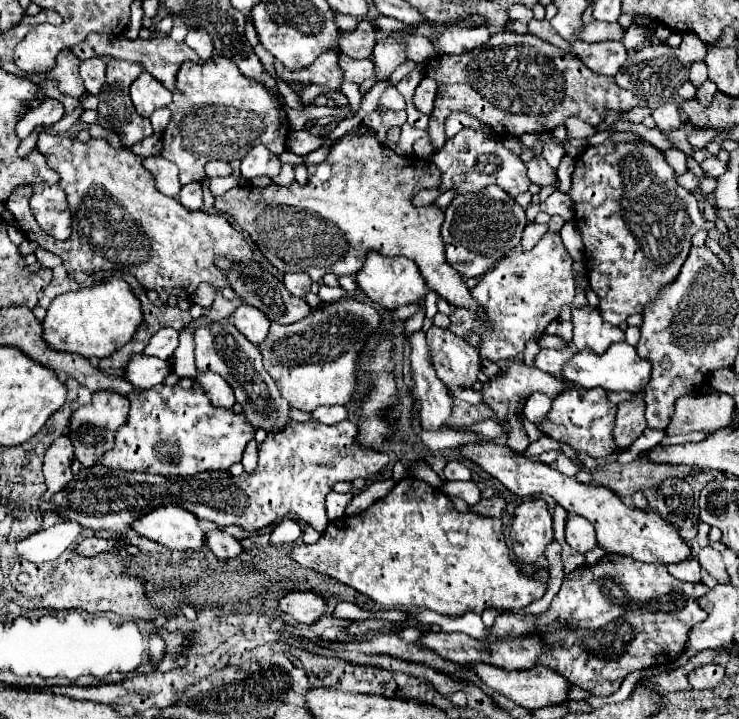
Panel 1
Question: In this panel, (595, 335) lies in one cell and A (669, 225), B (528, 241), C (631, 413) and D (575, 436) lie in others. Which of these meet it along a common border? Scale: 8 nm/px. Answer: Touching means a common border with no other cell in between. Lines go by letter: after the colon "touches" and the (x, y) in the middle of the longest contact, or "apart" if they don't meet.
A: touches (604, 319)
B: apart
C: apart
D: apart

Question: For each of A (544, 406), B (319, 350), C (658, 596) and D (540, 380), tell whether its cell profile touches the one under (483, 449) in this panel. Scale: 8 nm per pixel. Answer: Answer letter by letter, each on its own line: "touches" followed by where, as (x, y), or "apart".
A: apart
B: apart
C: touches (636, 559)
D: touches (511, 448)

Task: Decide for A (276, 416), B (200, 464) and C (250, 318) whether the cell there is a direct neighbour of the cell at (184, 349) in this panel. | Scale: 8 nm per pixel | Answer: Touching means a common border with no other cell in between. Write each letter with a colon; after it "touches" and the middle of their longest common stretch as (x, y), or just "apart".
A: touches (193, 352)
B: touches (188, 377)
C: apart

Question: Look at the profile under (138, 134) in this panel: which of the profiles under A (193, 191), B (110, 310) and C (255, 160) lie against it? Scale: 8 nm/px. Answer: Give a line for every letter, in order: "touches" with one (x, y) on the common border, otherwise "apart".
A: apart
B: apart
C: apart

